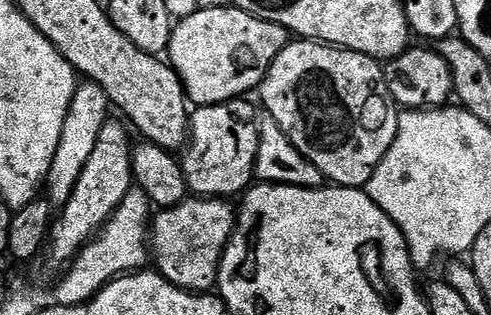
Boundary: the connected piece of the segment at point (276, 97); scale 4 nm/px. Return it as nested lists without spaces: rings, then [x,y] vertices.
[[[294,39],[276,55],[274,62],[270,65],[270,69],[266,73],[260,86],[260,94],[262,93],[262,105],[265,112],[275,123],[284,131],[284,135],[288,135],[288,139],[302,152],[311,163],[317,167],[322,173],[323,178],[327,182],[333,183],[335,186],[344,189],[360,189],[365,187],[372,179],[372,175],[376,171],[376,167],[380,163],[380,159],[384,159],[384,155],[388,151],[388,147],[392,147],[392,143],[396,139],[396,131],[398,130],[399,106],[395,104],[393,98],[390,97],[388,85],[385,83],[385,75],[383,66],[375,61],[373,57],[357,53],[351,49],[339,49],[337,45],[323,45],[321,41],[307,41],[305,39]]]

